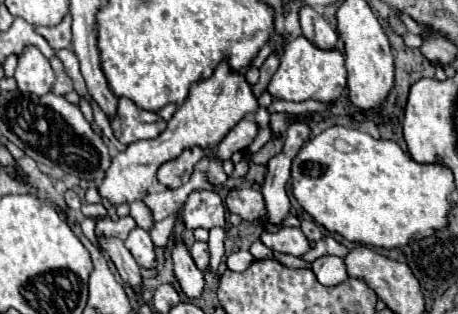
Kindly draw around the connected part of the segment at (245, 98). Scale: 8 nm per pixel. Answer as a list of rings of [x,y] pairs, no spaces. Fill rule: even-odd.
[[[228,62],[218,64],[218,68],[208,80],[202,80],[190,88],[186,102],[176,110],[176,114],[168,122],[168,128],[156,140],[134,142],[124,152],[118,152],[112,158],[112,166],[108,168],[106,178],[98,188],[100,196],[108,198],[112,204],[130,204],[134,200],[142,200],[146,194],[158,194],[170,190],[158,182],[148,189],[154,182],[158,168],[164,162],[176,158],[184,148],[192,146],[214,148],[230,132],[230,128],[234,128],[234,124],[238,124],[246,114],[252,114],[256,110],[258,102],[244,74],[232,70]]]

